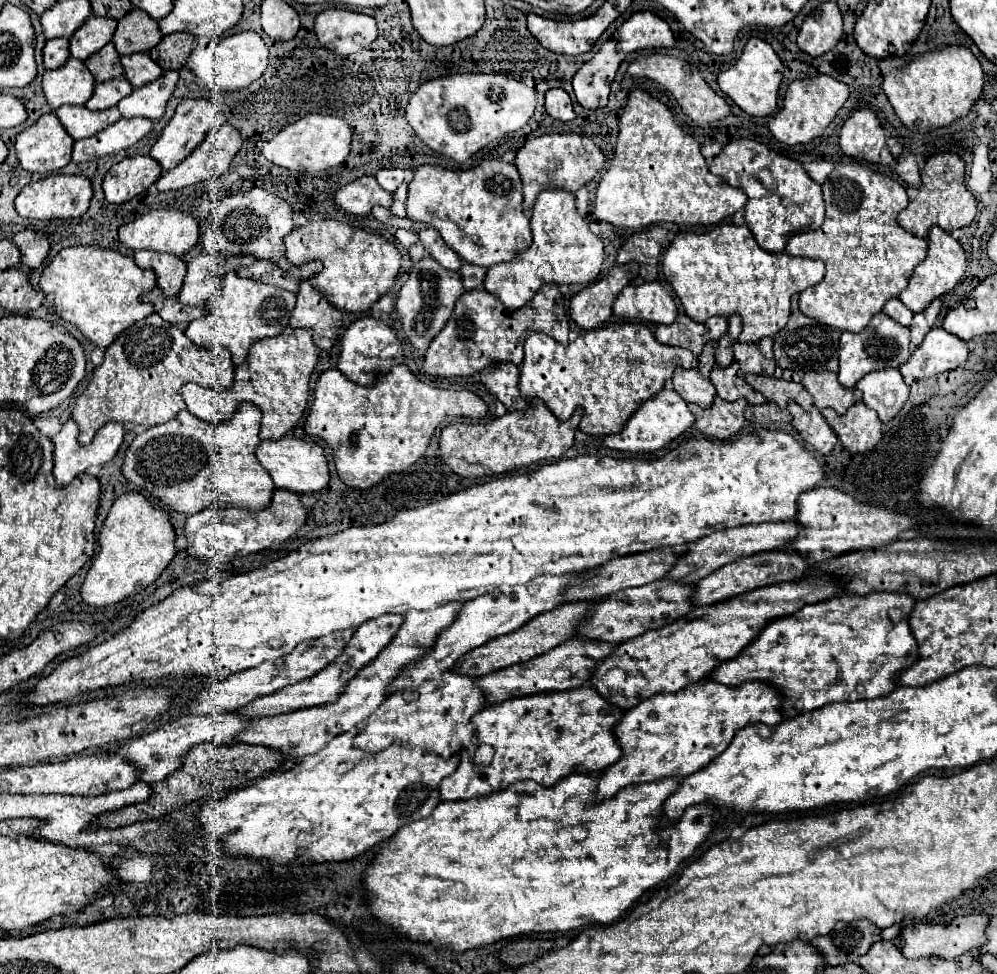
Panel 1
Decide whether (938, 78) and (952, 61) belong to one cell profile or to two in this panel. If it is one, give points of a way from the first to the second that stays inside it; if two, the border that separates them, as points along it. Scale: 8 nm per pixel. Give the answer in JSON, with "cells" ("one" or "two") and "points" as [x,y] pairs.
{"cells":"one","points":[[942,69]]}

